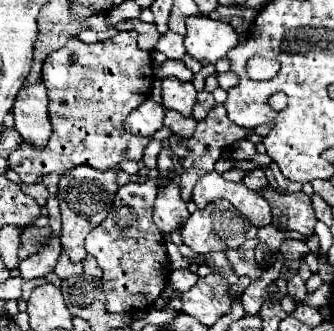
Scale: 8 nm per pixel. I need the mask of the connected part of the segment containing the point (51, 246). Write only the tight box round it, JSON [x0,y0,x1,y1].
[18,236,62,280]

